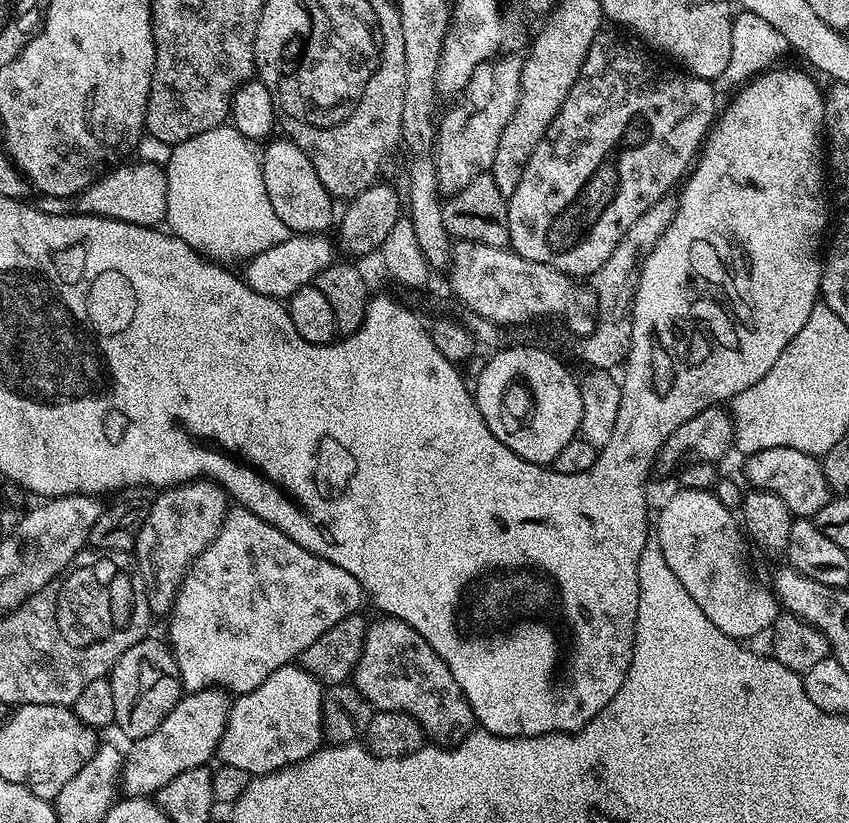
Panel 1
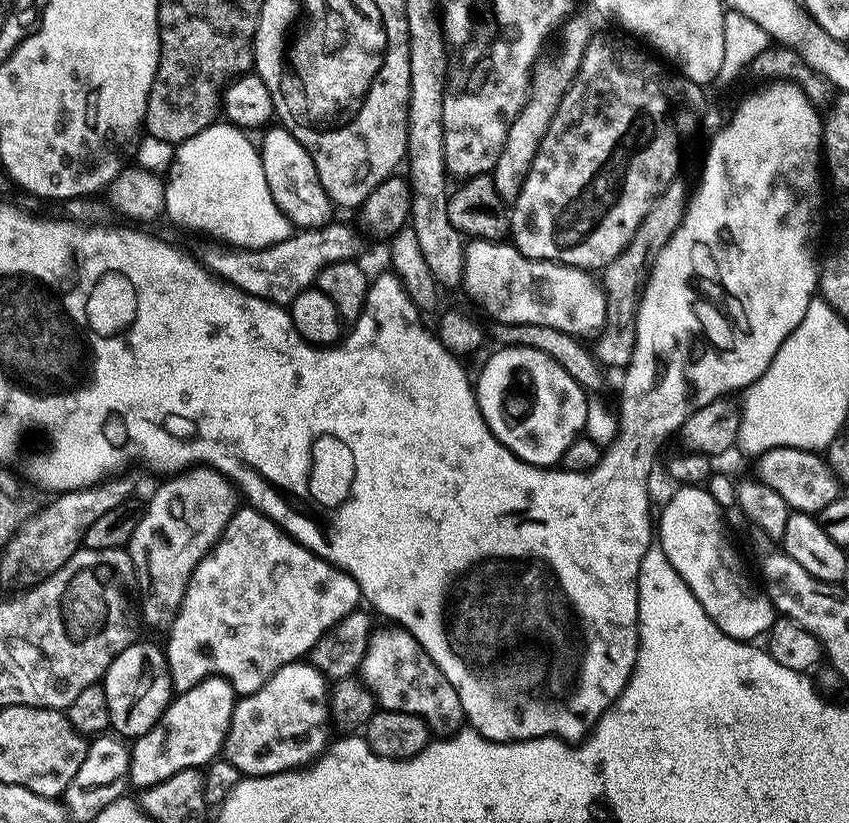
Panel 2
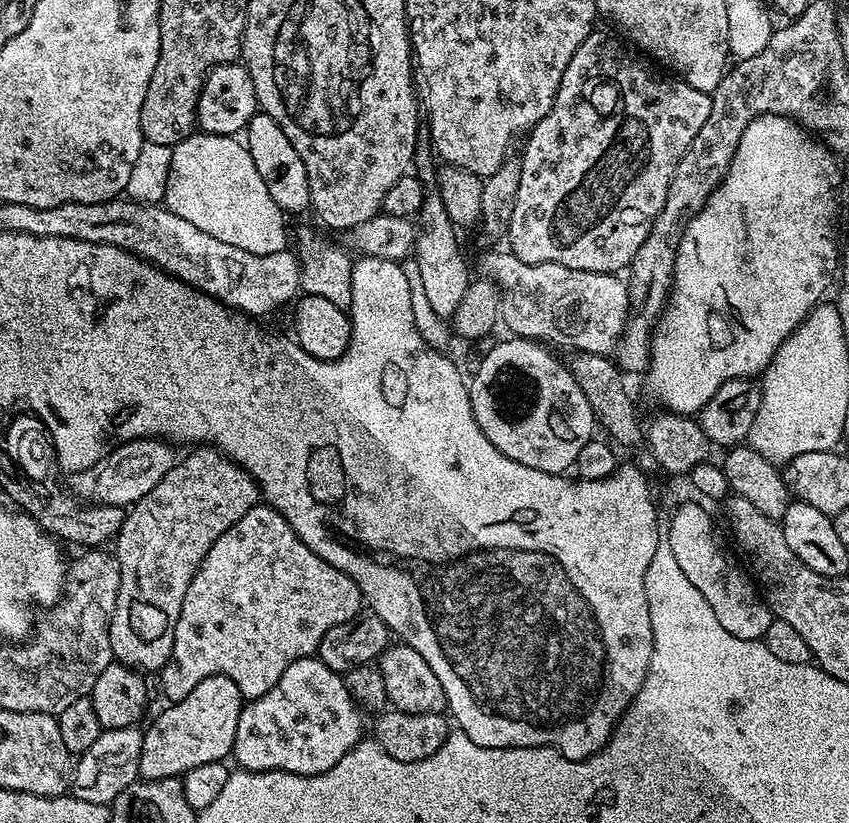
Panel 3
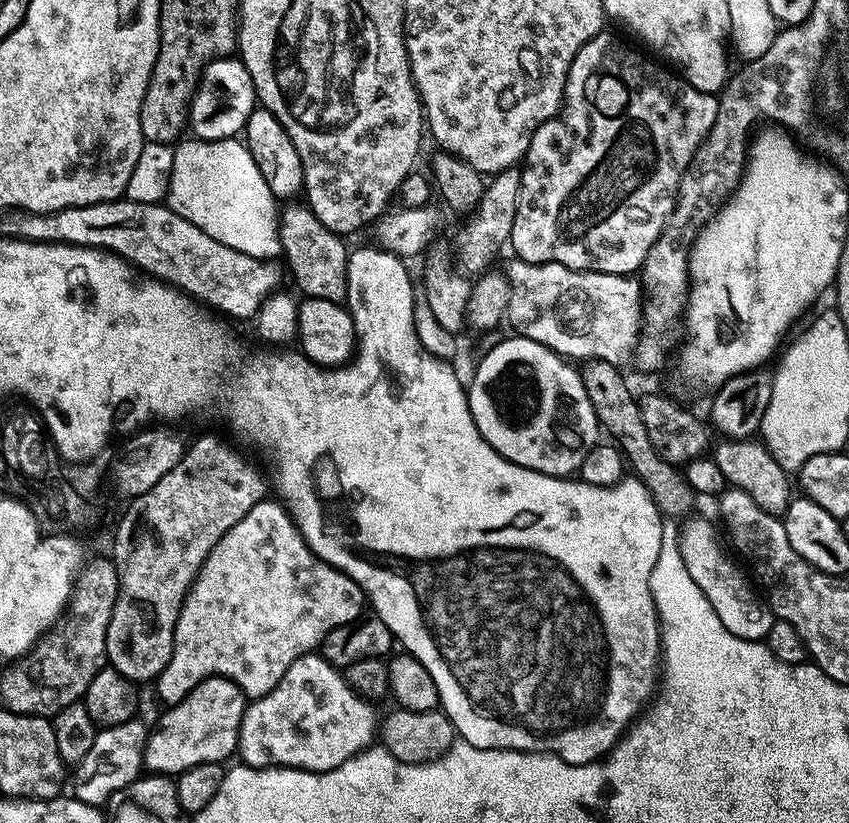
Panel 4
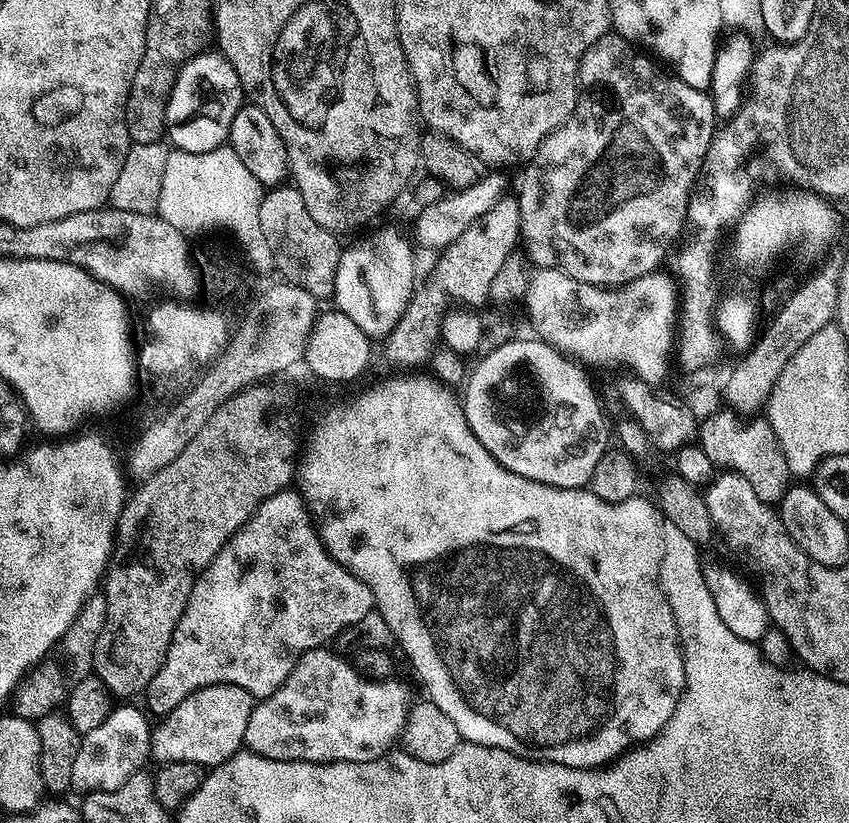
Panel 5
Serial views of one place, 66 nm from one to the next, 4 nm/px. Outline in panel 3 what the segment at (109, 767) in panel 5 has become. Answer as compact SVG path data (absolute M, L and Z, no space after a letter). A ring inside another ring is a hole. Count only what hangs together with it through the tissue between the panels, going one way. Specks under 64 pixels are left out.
M139 727L110 728L101 731L98 742L90 750L79 753L70 781L71 795L82 802L111 805L122 790L135 784L140 776L140 755L142 754L143 731Z

